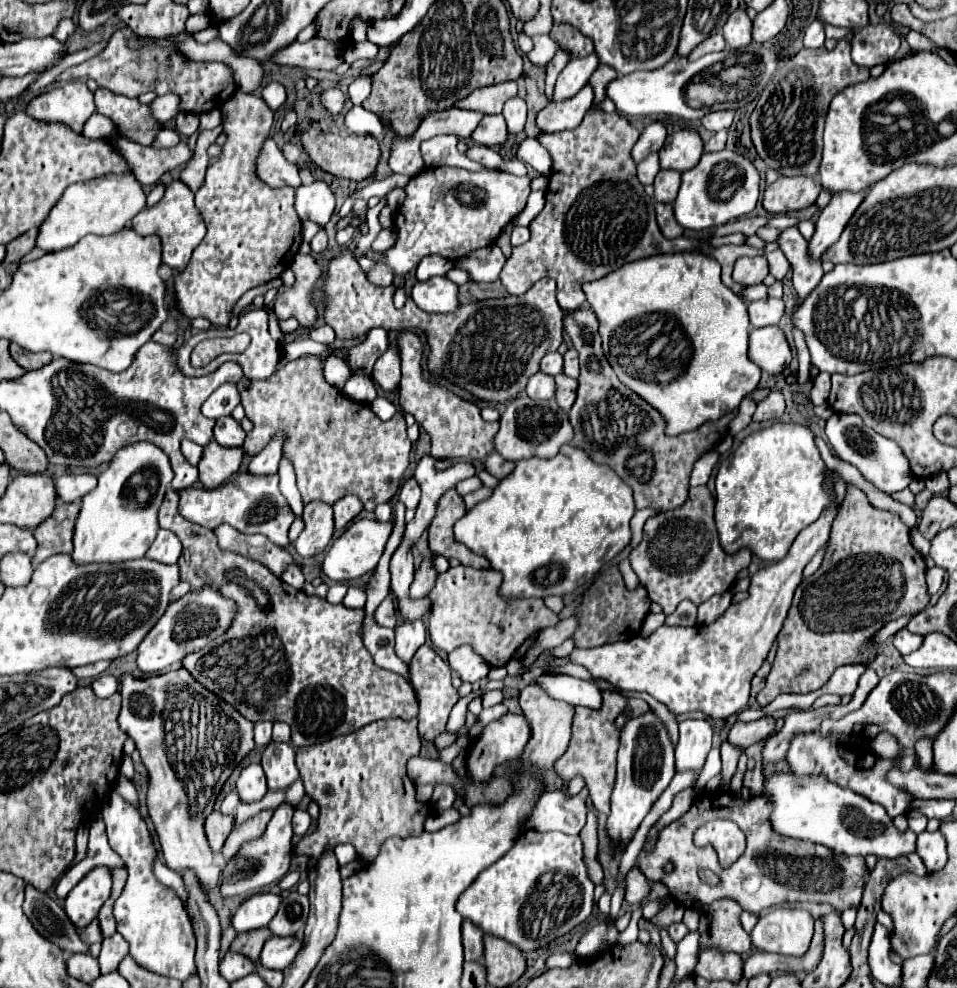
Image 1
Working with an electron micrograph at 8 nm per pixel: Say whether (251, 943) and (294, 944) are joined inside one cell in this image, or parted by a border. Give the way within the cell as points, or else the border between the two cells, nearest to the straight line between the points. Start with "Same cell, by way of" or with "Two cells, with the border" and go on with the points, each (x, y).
Two cells, with the border (257, 964), (262, 947), (265, 945), (265, 942), (272, 935)

